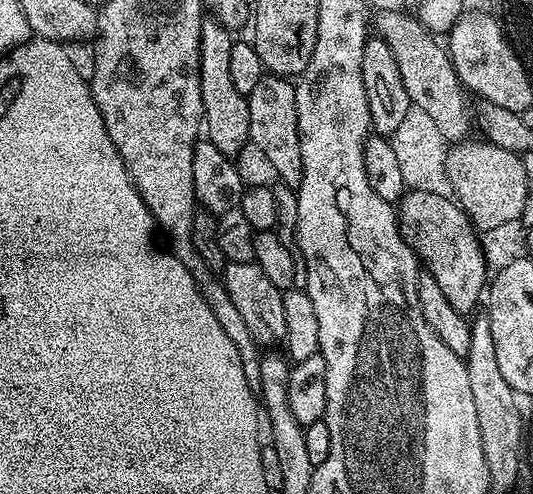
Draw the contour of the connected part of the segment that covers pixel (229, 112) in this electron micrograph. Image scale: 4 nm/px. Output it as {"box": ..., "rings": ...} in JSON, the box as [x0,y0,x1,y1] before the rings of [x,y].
{"box":[199,16,249,156],"rings":[[[209,16],[201,23],[201,56],[199,60],[201,72],[201,95],[203,96],[204,129],[208,141],[219,148],[219,152],[237,156],[245,144],[249,142],[249,100],[235,83],[231,81],[231,48],[235,41],[230,27],[216,18]]]}

